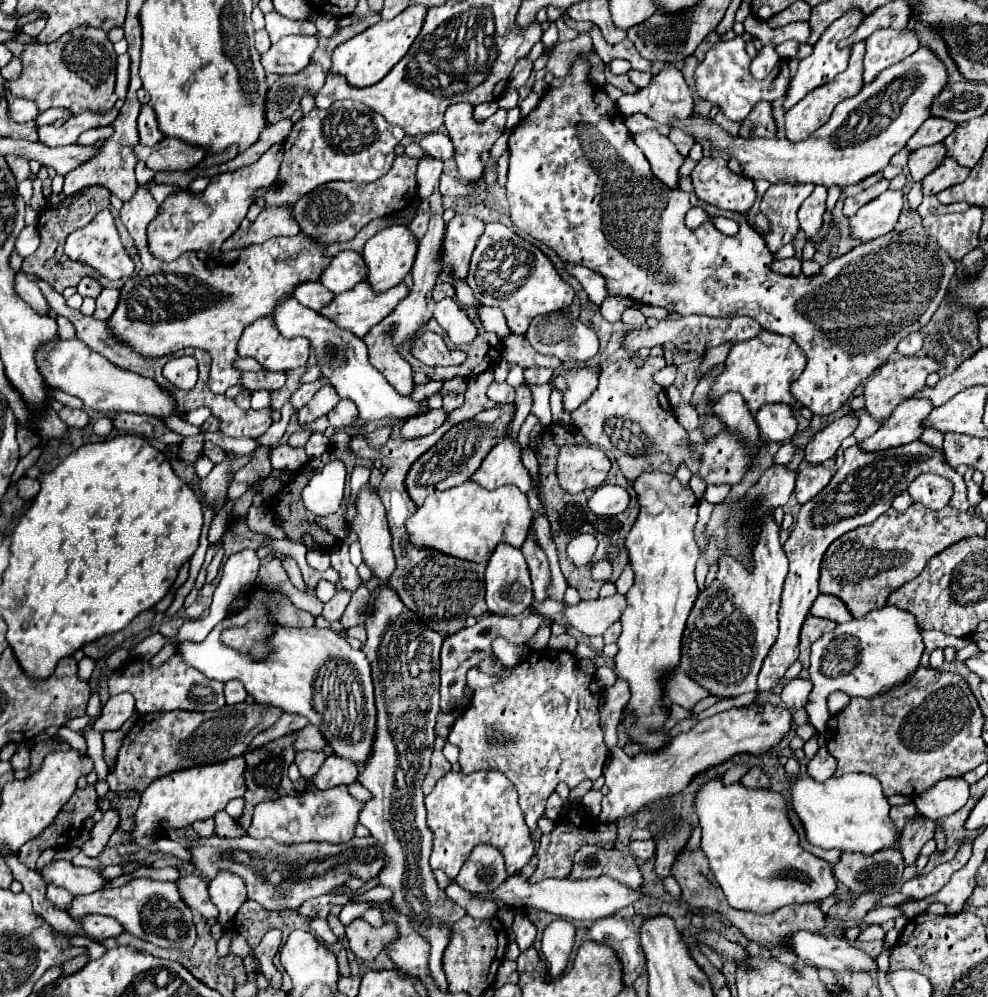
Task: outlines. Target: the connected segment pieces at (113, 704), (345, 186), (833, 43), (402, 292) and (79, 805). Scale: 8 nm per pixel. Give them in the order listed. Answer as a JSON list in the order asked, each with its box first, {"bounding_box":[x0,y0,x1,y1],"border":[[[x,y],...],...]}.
[{"bounding_box":[93,694,135,732],"border":[[[131,694],[111,696],[103,706],[103,714],[94,723],[93,729],[98,732],[119,730],[133,712],[135,712],[135,698],[131,698]]]},{"bounding_box":[291,156,417,244],"border":[[[397,156],[393,168],[373,184],[329,182],[327,186],[319,186],[319,190],[311,190],[307,198],[299,198],[299,202],[293,204],[291,214],[299,224],[301,232],[319,244],[337,244],[353,240],[355,234],[371,220],[393,216],[415,200],[417,196],[415,170],[417,160],[409,156]]]},{"bounding_box":[783,10,863,110],"border":[[[849,10],[847,14],[843,14],[839,20],[835,20],[825,32],[823,32],[823,36],[817,40],[817,44],[813,46],[813,54],[811,56],[807,56],[807,58],[803,58],[801,62],[799,62],[799,68],[797,68],[797,74],[793,76],[793,80],[791,80],[791,86],[787,88],[787,94],[785,94],[785,102],[783,102],[783,110],[789,110],[789,108],[793,108],[803,96],[807,96],[811,90],[815,90],[815,88],[819,88],[819,86],[823,86],[825,82],[829,82],[829,80],[833,80],[839,72],[843,72],[845,68],[847,68],[847,60],[849,60],[849,54],[851,54],[851,48],[845,48],[845,50],[839,50],[837,48],[837,44],[839,44],[839,40],[843,40],[843,38],[847,38],[847,36],[851,36],[855,30],[857,30],[857,26],[859,26],[859,22],[863,20],[863,14],[859,12],[859,10]]]},{"bounding_box":[319,282,407,338],"border":[[[359,282],[359,286],[337,294],[331,304],[319,310],[319,314],[335,322],[341,330],[351,330],[351,334],[363,338],[373,324],[381,322],[399,300],[407,296],[407,292],[407,286],[399,284],[375,296],[367,282]]]},{"bounding_box":[19,784,97,868],"border":[[[87,784],[83,790],[77,790],[71,800],[61,808],[53,824],[33,842],[27,842],[21,848],[19,860],[25,862],[29,868],[35,868],[35,862],[43,850],[67,846],[83,830],[83,822],[95,812],[95,800],[97,792],[93,784]]]}]

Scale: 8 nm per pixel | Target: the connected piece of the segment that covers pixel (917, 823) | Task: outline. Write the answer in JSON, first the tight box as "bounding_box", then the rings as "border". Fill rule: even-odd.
{"bounding_box":[899,816,935,866],"border":[[[917,816],[913,822],[909,822],[905,826],[903,840],[901,840],[901,846],[899,846],[903,860],[905,860],[905,866],[911,866],[919,858],[923,844],[933,838],[933,830],[935,830],[935,824],[921,818],[921,816]]]}

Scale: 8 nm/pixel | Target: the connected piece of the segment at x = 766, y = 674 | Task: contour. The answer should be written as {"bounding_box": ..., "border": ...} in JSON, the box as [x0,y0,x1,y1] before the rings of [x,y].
{"bounding_box":[759,440,969,692],"border":[[[919,440],[899,446],[899,448],[873,452],[873,454],[865,454],[863,450],[859,450],[859,446],[847,448],[845,464],[835,472],[829,486],[819,496],[815,496],[811,502],[801,506],[797,524],[791,530],[791,536],[783,546],[785,556],[789,560],[789,574],[787,574],[787,580],[783,586],[783,602],[781,602],[781,610],[779,610],[779,636],[777,636],[777,642],[771,646],[771,650],[763,662],[763,668],[759,672],[759,692],[771,690],[779,680],[783,680],[787,668],[797,660],[799,632],[809,614],[811,604],[815,602],[815,598],[819,594],[819,588],[817,588],[819,566],[821,566],[827,546],[833,540],[837,540],[841,534],[875,522],[877,516],[881,516],[891,506],[893,498],[899,492],[907,490],[907,486],[911,484],[911,480],[915,476],[925,474],[925,472],[935,472],[935,474],[949,478],[955,484],[955,494],[951,498],[951,506],[961,512],[969,510],[967,486],[965,486],[963,476],[959,476],[945,462],[945,454],[941,450],[931,448]]]}

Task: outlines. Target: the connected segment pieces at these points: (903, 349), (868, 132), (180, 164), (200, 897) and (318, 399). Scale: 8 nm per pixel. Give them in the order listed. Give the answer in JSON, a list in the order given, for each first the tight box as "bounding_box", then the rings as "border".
[{"bounding_box":[897,332,923,356],"border":[[[915,332],[915,334],[909,334],[907,338],[903,338],[899,342],[897,352],[901,356],[913,356],[913,354],[917,354],[921,350],[921,346],[923,346],[923,334],[921,332]]]},{"bounding_box":[675,48,947,190],"border":[[[919,48],[917,52],[913,52],[907,60],[883,70],[871,84],[863,86],[861,92],[845,102],[841,102],[829,122],[825,122],[819,130],[815,130],[815,134],[811,134],[811,138],[803,140],[803,142],[789,142],[787,138],[775,140],[775,138],[753,138],[753,140],[743,140],[743,138],[731,138],[723,128],[719,128],[717,124],[713,124],[713,120],[703,120],[697,114],[693,114],[691,118],[687,118],[685,122],[679,122],[675,128],[681,128],[685,132],[691,132],[695,136],[695,140],[699,138],[707,138],[709,142],[713,142],[719,150],[723,150],[725,154],[737,158],[741,162],[741,166],[745,168],[747,176],[751,178],[763,178],[771,184],[779,184],[779,182],[789,182],[789,184],[813,184],[813,186],[825,186],[827,190],[831,186],[839,186],[841,190],[853,184],[859,184],[861,180],[883,172],[883,168],[889,164],[891,156],[897,154],[907,140],[919,130],[919,126],[929,118],[929,106],[933,102],[933,98],[945,88],[947,84],[947,72],[943,68],[943,64],[933,56],[931,50],[927,48]]]},{"bounding_box":[135,138,207,172],"border":[[[165,138],[155,146],[135,146],[135,154],[143,160],[153,172],[159,170],[181,170],[187,172],[195,168],[207,154],[199,150],[199,146],[187,146],[187,142],[179,142],[179,138]]]},{"bounding_box":[177,876,219,920],"border":[[[181,876],[177,880],[179,892],[185,898],[185,902],[193,908],[199,910],[203,914],[203,918],[207,920],[215,920],[219,916],[219,910],[215,910],[209,894],[207,894],[207,880],[199,878],[199,876]]]},{"bounding_box":[297,384,339,426],"border":[[[327,384],[323,386],[311,400],[307,406],[303,406],[301,410],[297,410],[297,422],[301,426],[325,416],[329,410],[333,410],[333,406],[339,402],[339,394],[335,394],[335,390]]]}]

